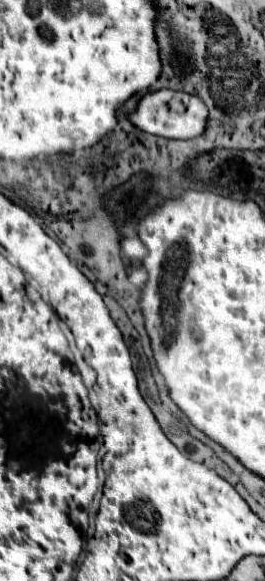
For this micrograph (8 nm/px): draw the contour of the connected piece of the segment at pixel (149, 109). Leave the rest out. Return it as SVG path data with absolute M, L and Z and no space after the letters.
M157 90L145 94L137 108L127 116L129 122L139 128L141 132L163 136L163 138L197 138L205 132L207 124L207 106L201 102L201 98L177 90Z

